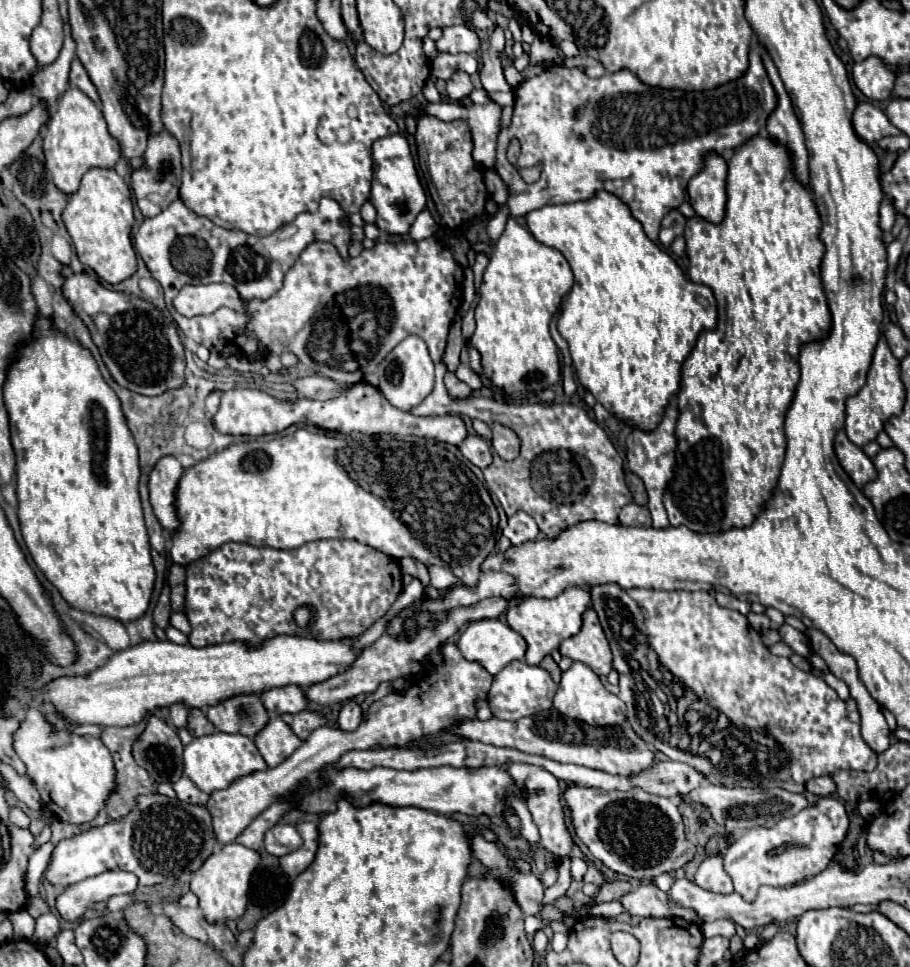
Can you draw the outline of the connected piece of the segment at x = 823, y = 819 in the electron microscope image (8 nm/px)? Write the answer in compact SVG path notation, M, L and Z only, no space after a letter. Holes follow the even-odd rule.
M819 798L817 804L805 808L803 812L799 812L797 816L791 816L791 818L783 818L777 826L773 828L749 828L745 830L737 840L733 840L729 844L729 848L725 850L723 854L723 868L725 872L729 874L729 878L733 880L733 886L735 886L735 892L741 894L747 902L753 902L755 896L757 896L757 890L761 886L775 886L775 888L785 888L785 886L793 886L797 882L803 882L811 876L817 876L823 868L827 868L827 864L833 860L839 844L843 842L845 834L847 834L847 828L849 828L849 818L847 818L847 812L845 812L845 806L837 800L837 798ZM783 842L789 844L789 848L779 854L779 856L769 856L769 850L771 848L777 848L781 846Z

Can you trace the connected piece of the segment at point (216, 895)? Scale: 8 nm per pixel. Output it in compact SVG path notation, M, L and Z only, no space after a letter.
M237 842L225 844L205 860L205 864L193 874L189 888L199 898L199 908L203 910L207 922L219 924L225 920L239 920L243 916L247 906L249 880L257 864L259 864L259 854Z

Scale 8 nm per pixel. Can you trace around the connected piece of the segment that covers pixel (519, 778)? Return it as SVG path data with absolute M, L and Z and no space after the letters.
M511 764L509 774L511 774L515 786L523 792L523 798L527 802L531 816L533 816L533 822L539 828L539 846L553 852L557 858L567 856L573 848L573 838L565 826L565 810L561 806L559 780L555 776L551 776L549 772L545 772L543 768L537 768L531 764Z

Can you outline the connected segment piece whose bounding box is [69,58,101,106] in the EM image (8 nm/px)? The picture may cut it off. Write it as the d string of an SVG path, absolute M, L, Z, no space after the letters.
M75 58L73 60L73 64L71 64L71 74L69 74L69 84L71 86L77 86L79 90L83 90L97 106L101 106L101 100L99 100L99 94L97 94L97 88L93 86L93 82L91 82L91 78L89 78L89 74L87 74L87 70L83 68L83 64L79 62L79 58Z

